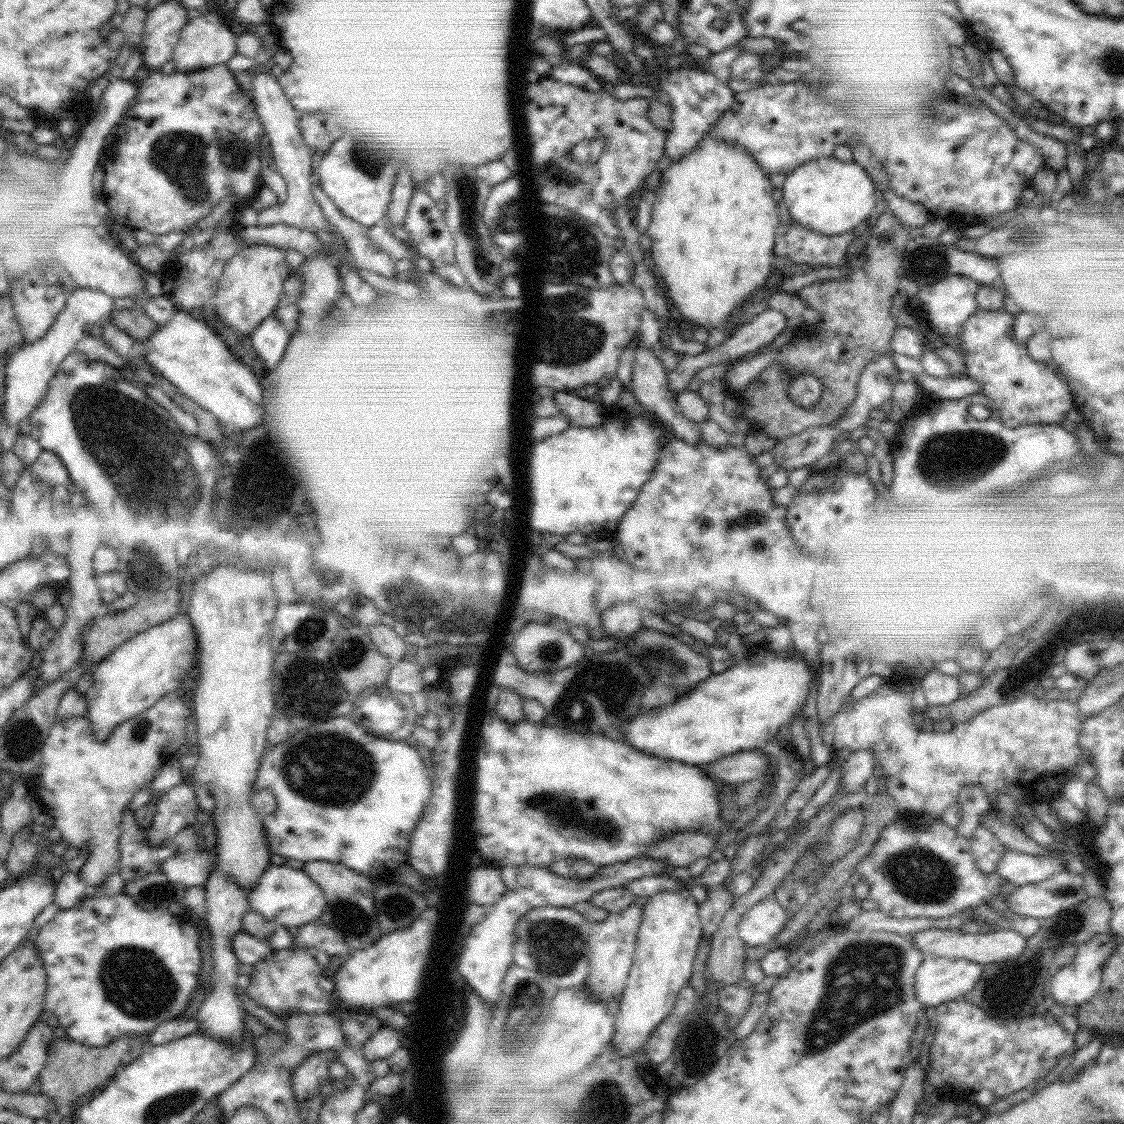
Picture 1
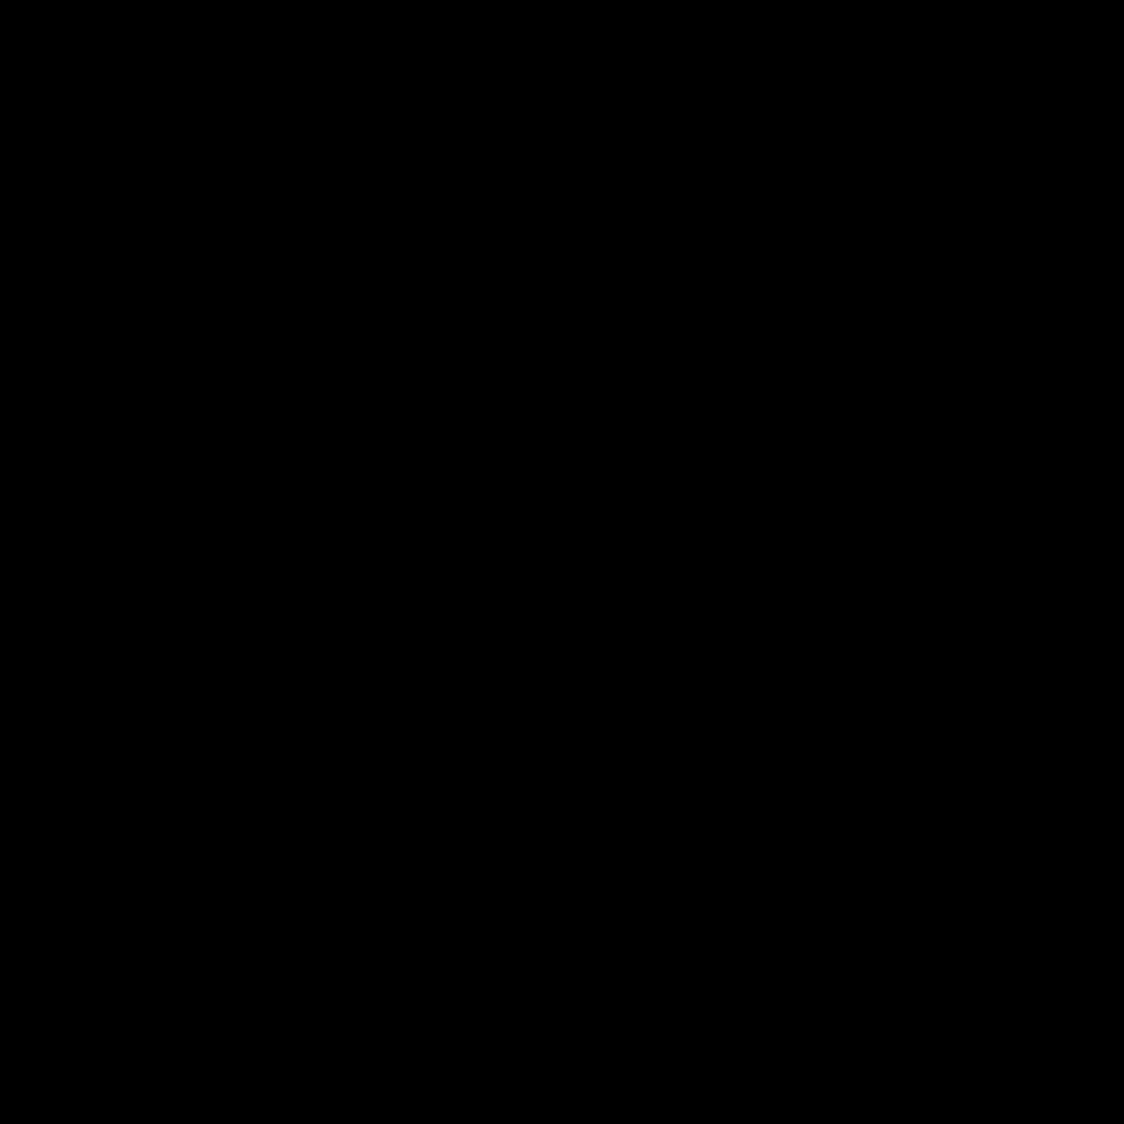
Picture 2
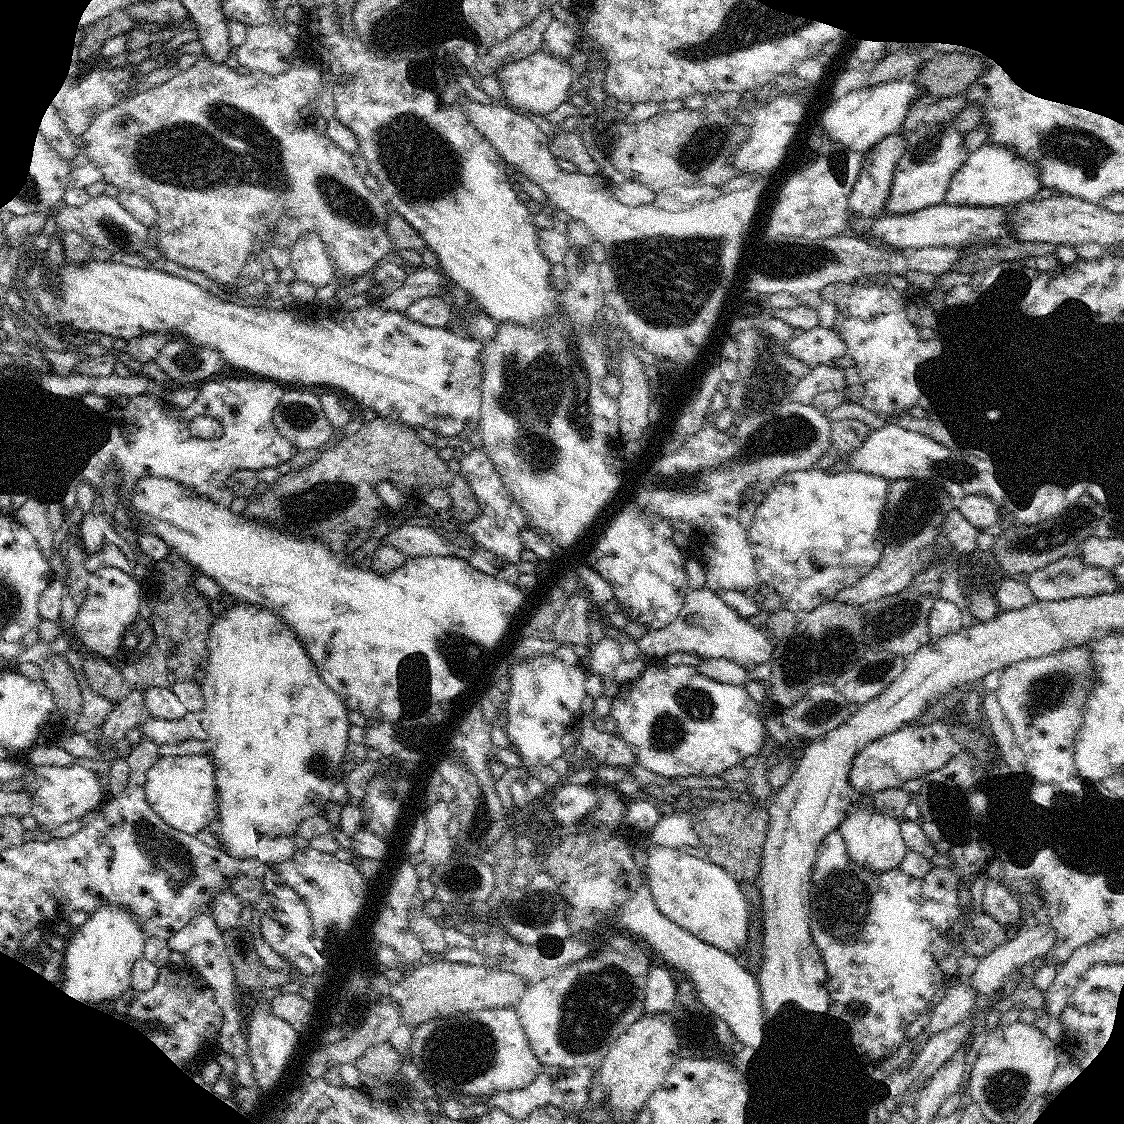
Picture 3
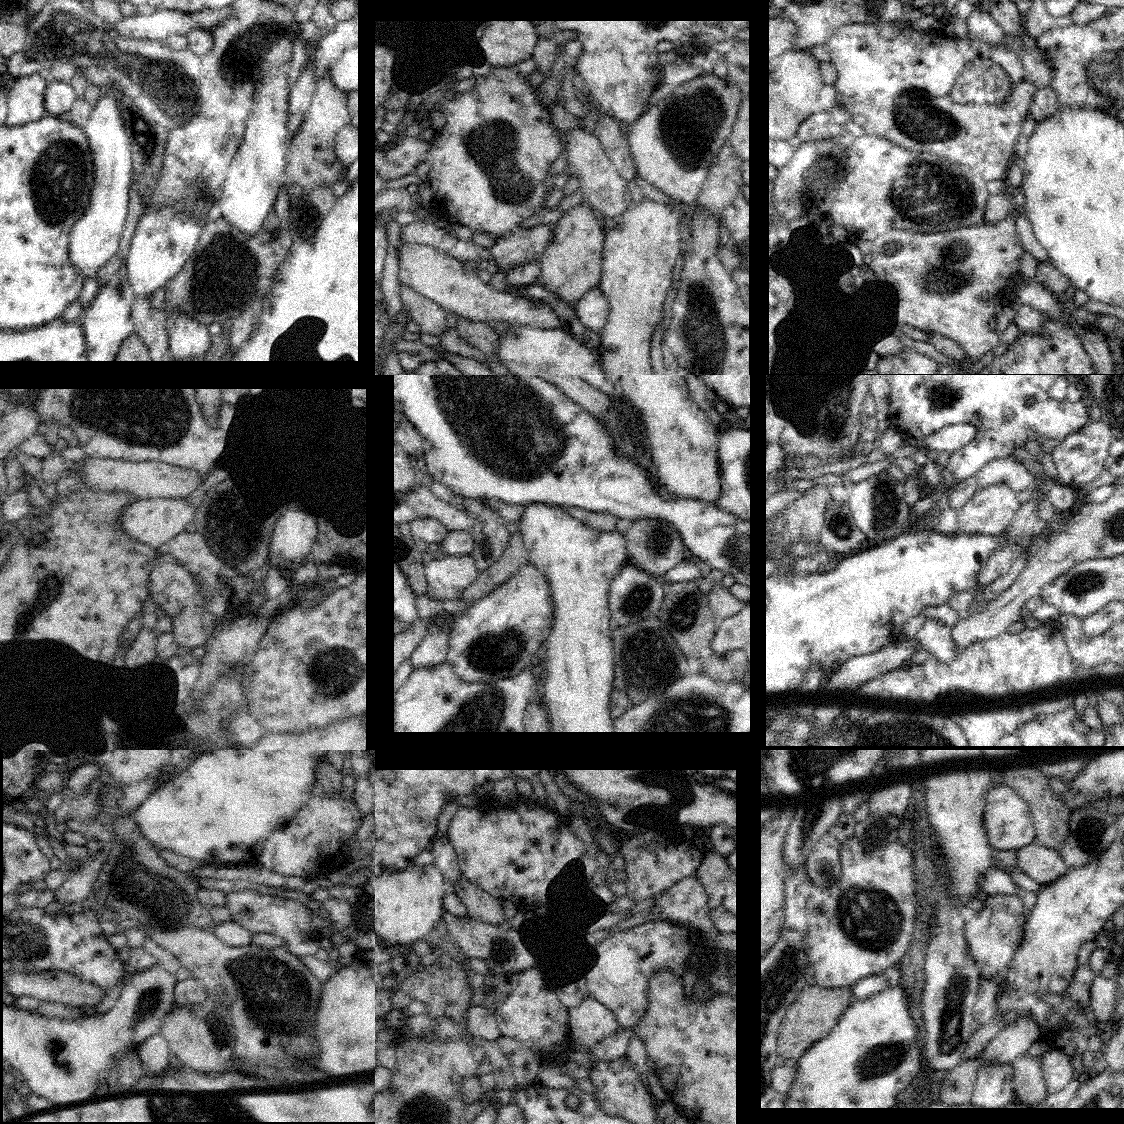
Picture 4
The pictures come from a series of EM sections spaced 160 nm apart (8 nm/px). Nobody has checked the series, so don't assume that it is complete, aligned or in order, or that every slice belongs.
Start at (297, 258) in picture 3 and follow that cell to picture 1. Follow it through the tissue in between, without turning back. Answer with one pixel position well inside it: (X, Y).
(941, 690)

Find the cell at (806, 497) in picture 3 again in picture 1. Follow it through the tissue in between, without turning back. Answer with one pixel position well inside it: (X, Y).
(347, 796)

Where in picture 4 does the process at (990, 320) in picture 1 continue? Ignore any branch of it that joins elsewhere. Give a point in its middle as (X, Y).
(620, 1090)

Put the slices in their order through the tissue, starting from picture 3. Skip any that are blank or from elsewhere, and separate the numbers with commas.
3, 4, 1

